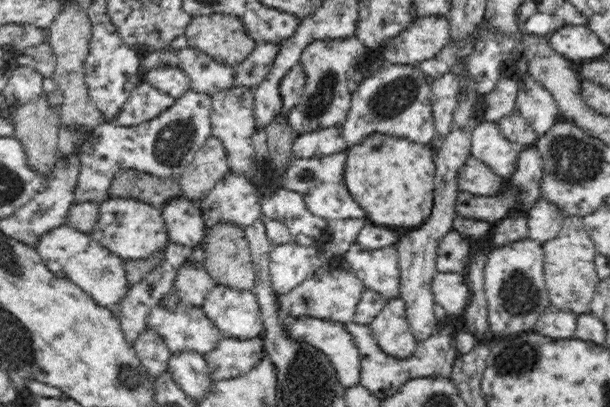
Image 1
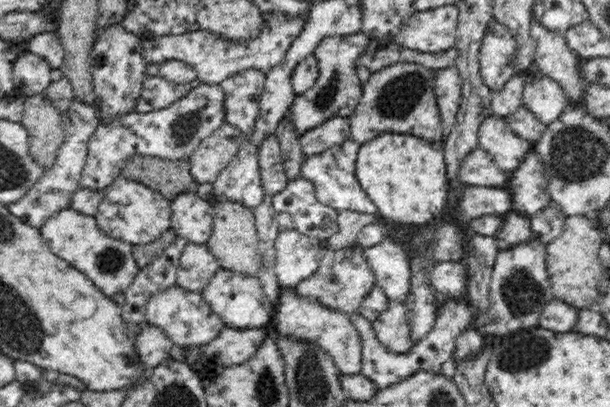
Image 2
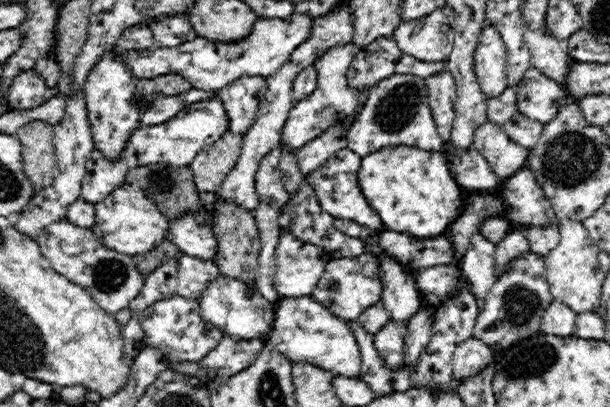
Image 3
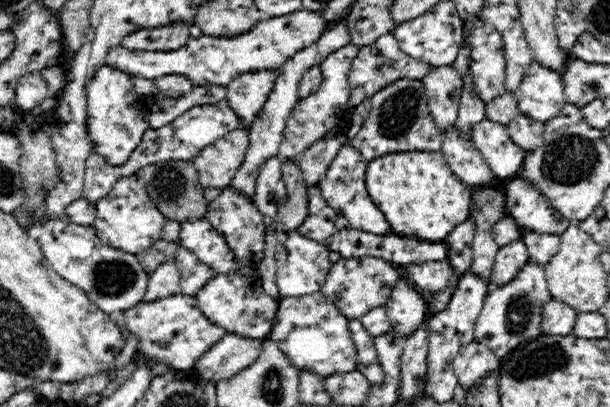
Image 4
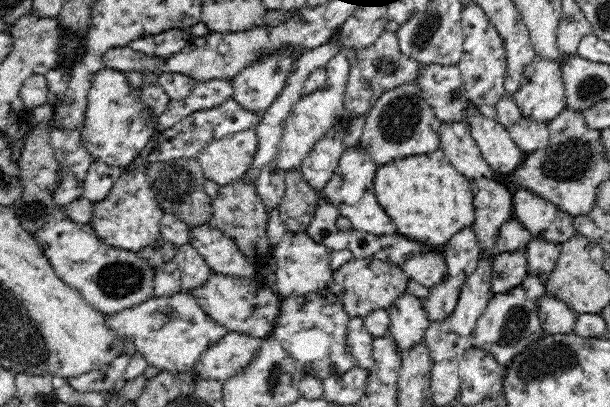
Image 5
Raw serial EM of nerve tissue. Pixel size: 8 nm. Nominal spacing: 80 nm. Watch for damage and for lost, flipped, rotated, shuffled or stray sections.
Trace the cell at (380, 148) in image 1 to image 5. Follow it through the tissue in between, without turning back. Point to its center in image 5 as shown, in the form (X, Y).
(429, 201)

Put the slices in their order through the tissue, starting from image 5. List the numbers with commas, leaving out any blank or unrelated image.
5, 4, 3, 2, 1

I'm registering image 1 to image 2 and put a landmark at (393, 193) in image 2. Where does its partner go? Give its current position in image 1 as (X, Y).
(389, 201)

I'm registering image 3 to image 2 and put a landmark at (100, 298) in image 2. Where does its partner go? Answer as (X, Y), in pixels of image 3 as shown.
(98, 312)

